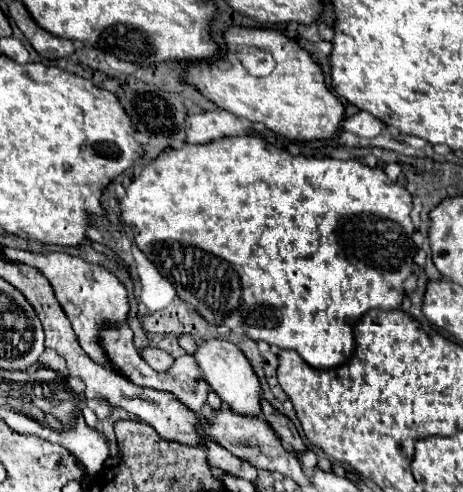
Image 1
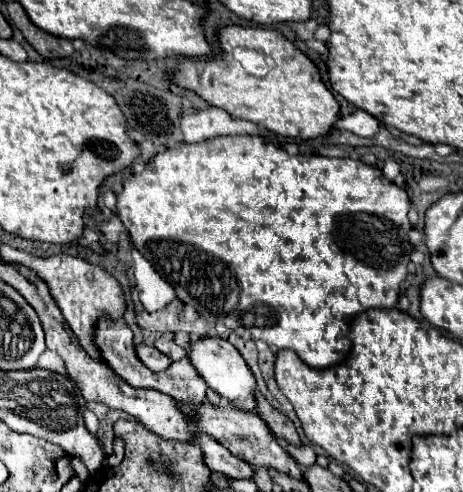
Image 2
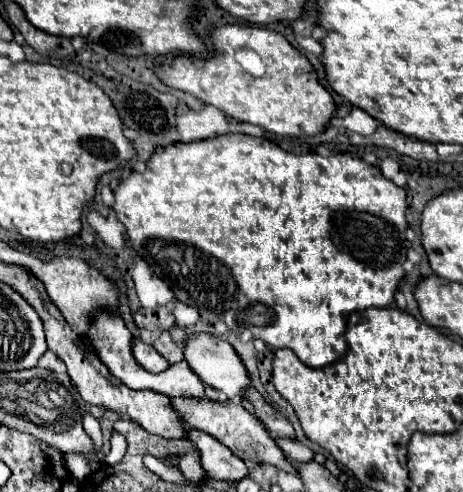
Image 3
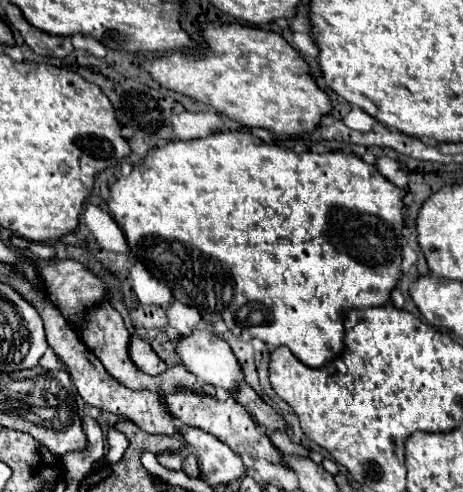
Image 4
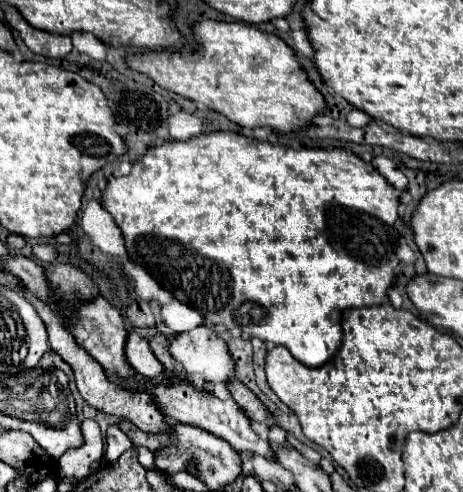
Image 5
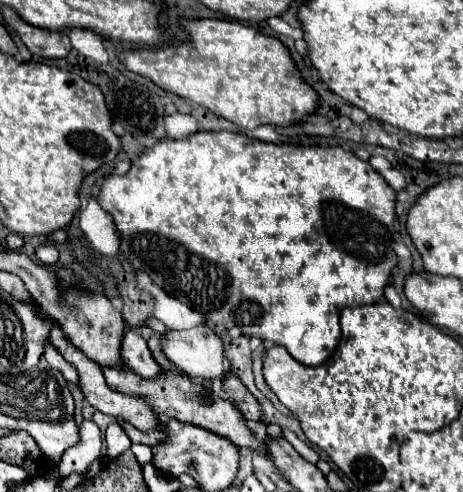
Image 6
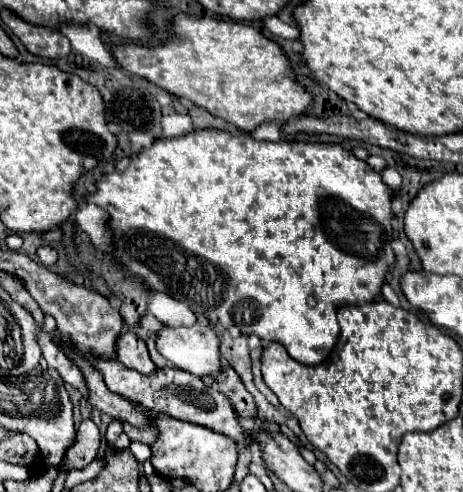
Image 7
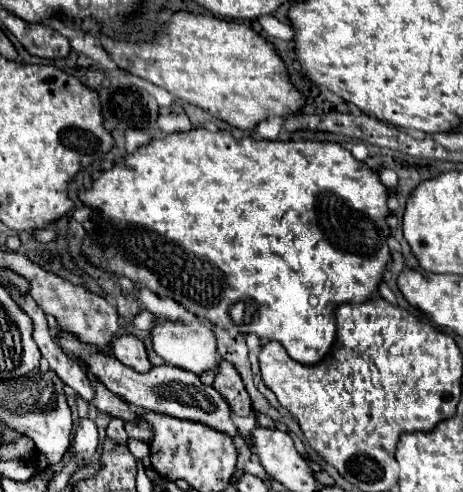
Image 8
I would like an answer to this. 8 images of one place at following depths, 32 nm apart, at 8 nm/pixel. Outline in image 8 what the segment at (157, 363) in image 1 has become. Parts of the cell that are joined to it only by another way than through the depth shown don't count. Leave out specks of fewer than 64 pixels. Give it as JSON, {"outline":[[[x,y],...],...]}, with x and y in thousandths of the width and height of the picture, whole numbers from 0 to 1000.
{"outline":[[[268,679],[259,687],[246,687],[242,699],[238,699],[238,715],[251,720],[251,728],[263,740],[272,740],[276,748],[285,748],[294,756],[315,756],[320,748],[328,748],[307,691],[289,687],[281,679]]]}

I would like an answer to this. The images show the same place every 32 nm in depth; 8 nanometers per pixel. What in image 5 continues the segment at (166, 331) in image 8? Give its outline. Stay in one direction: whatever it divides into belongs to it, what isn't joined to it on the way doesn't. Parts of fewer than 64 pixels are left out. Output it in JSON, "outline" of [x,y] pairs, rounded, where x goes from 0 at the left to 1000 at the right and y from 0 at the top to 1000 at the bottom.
{"outline":[[[428,663],[419,671],[376,679],[376,687],[363,695],[363,715],[402,752],[402,760],[419,772],[419,780],[428,776],[428,768],[436,776],[479,776],[479,780],[492,780],[492,772],[514,768],[488,695],[445,663]]]}

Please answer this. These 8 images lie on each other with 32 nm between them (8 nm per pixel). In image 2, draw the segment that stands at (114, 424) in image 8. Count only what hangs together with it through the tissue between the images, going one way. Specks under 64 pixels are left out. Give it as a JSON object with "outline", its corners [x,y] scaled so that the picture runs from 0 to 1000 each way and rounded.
{"outline":[[[246,890],[246,917],[240,925],[229,929],[229,935],[233,939],[233,947],[255,947],[259,939],[263,939],[268,931],[268,896],[257,890]]]}

